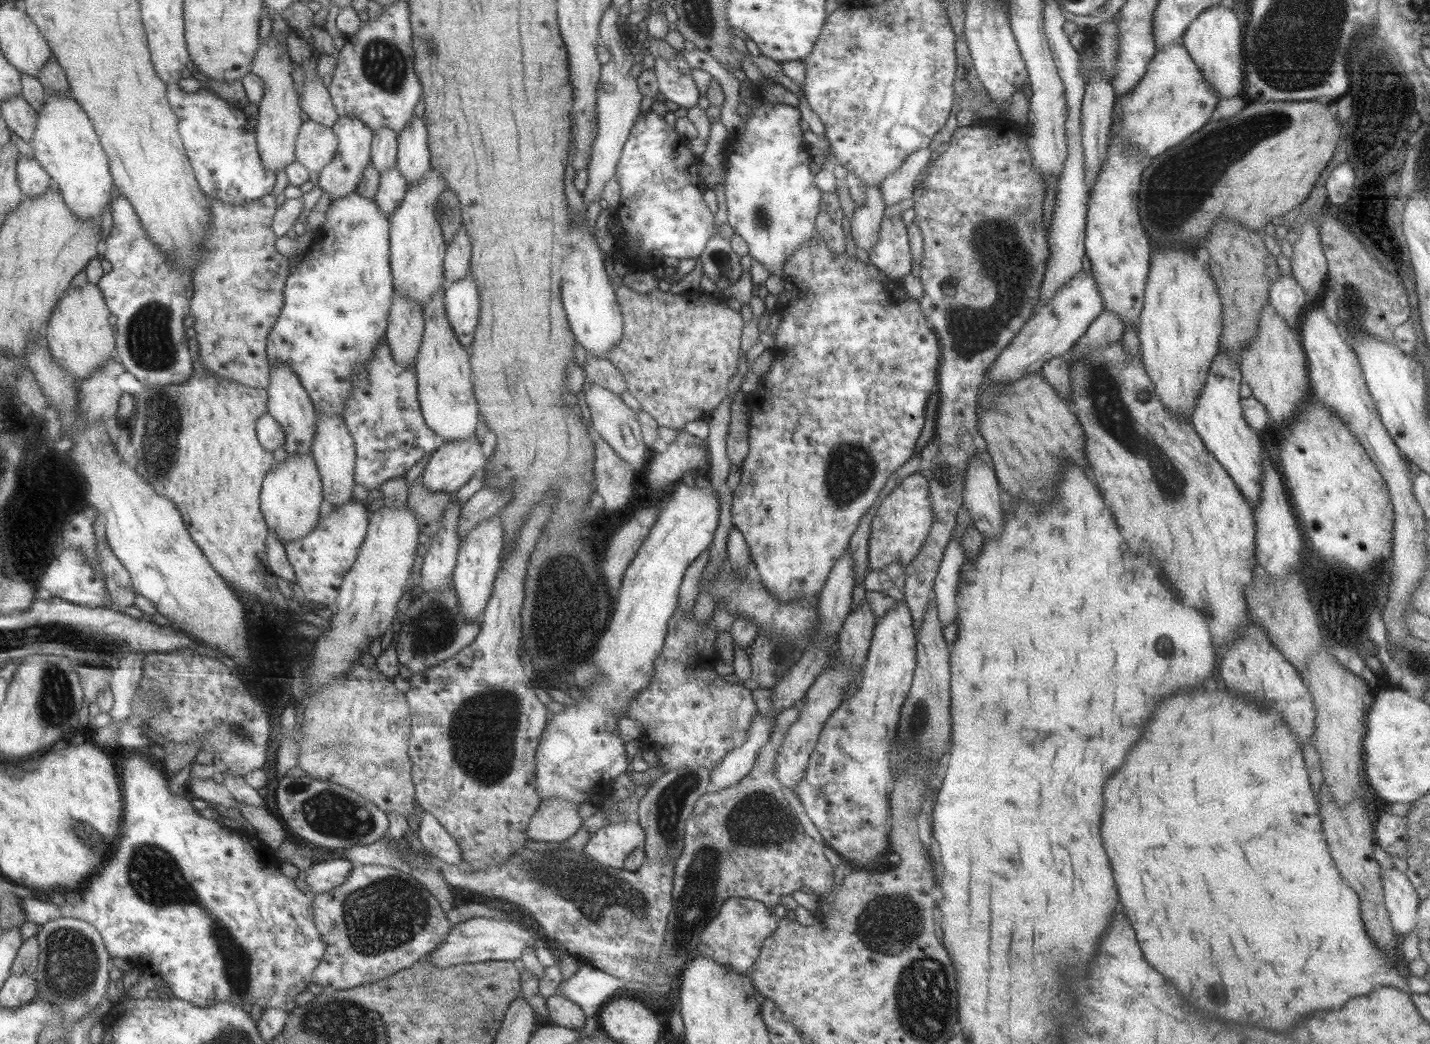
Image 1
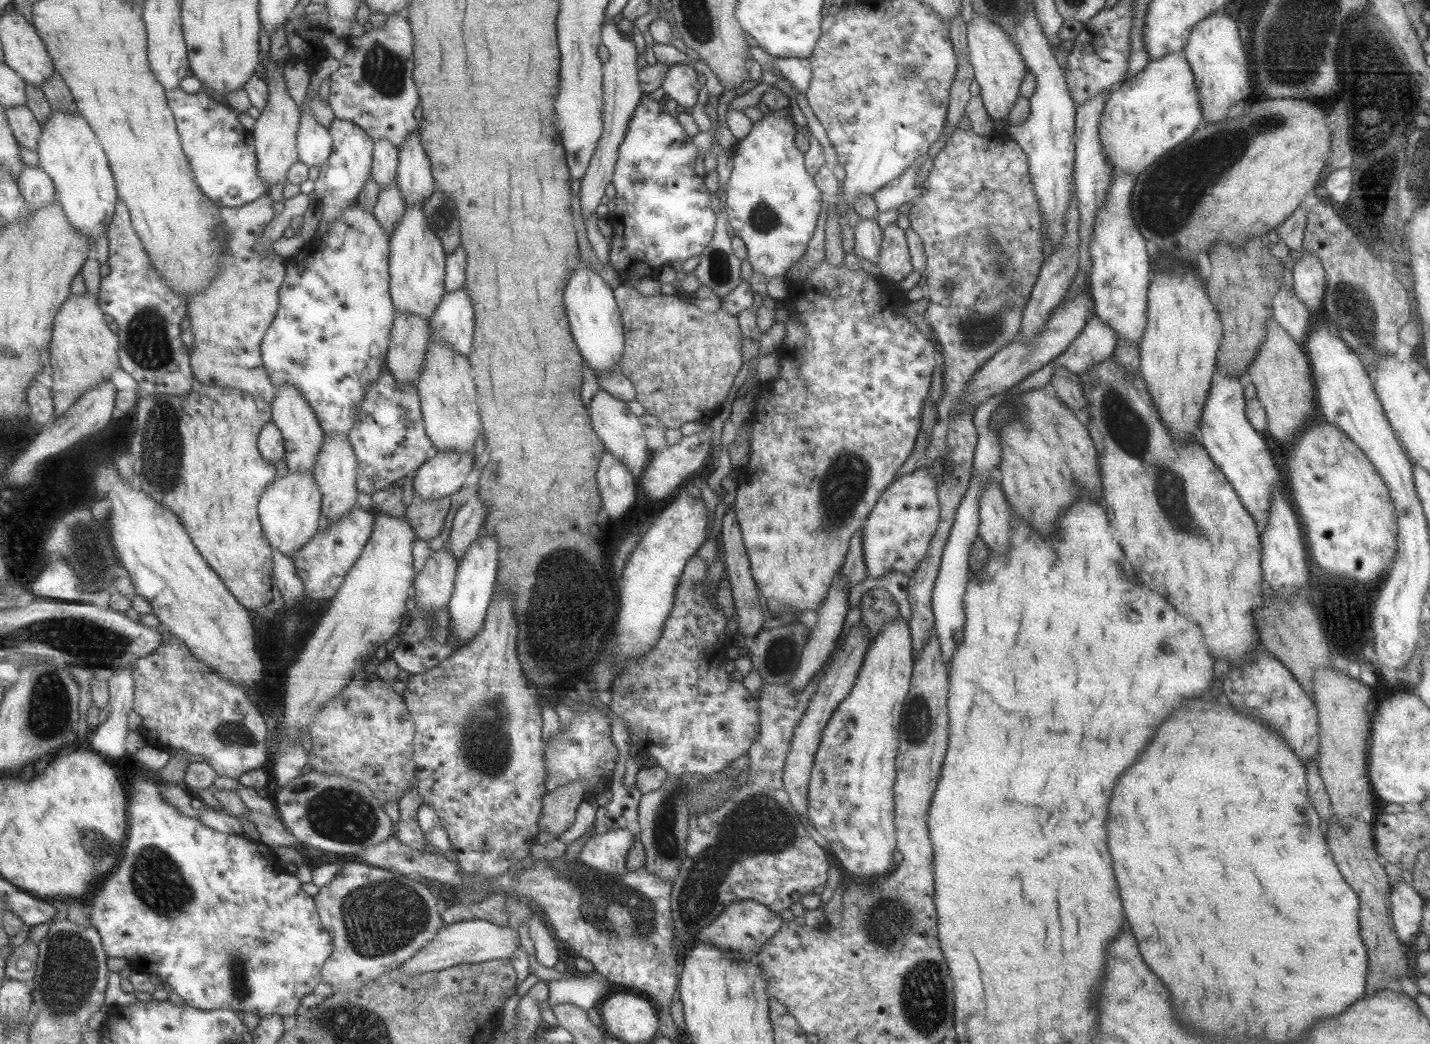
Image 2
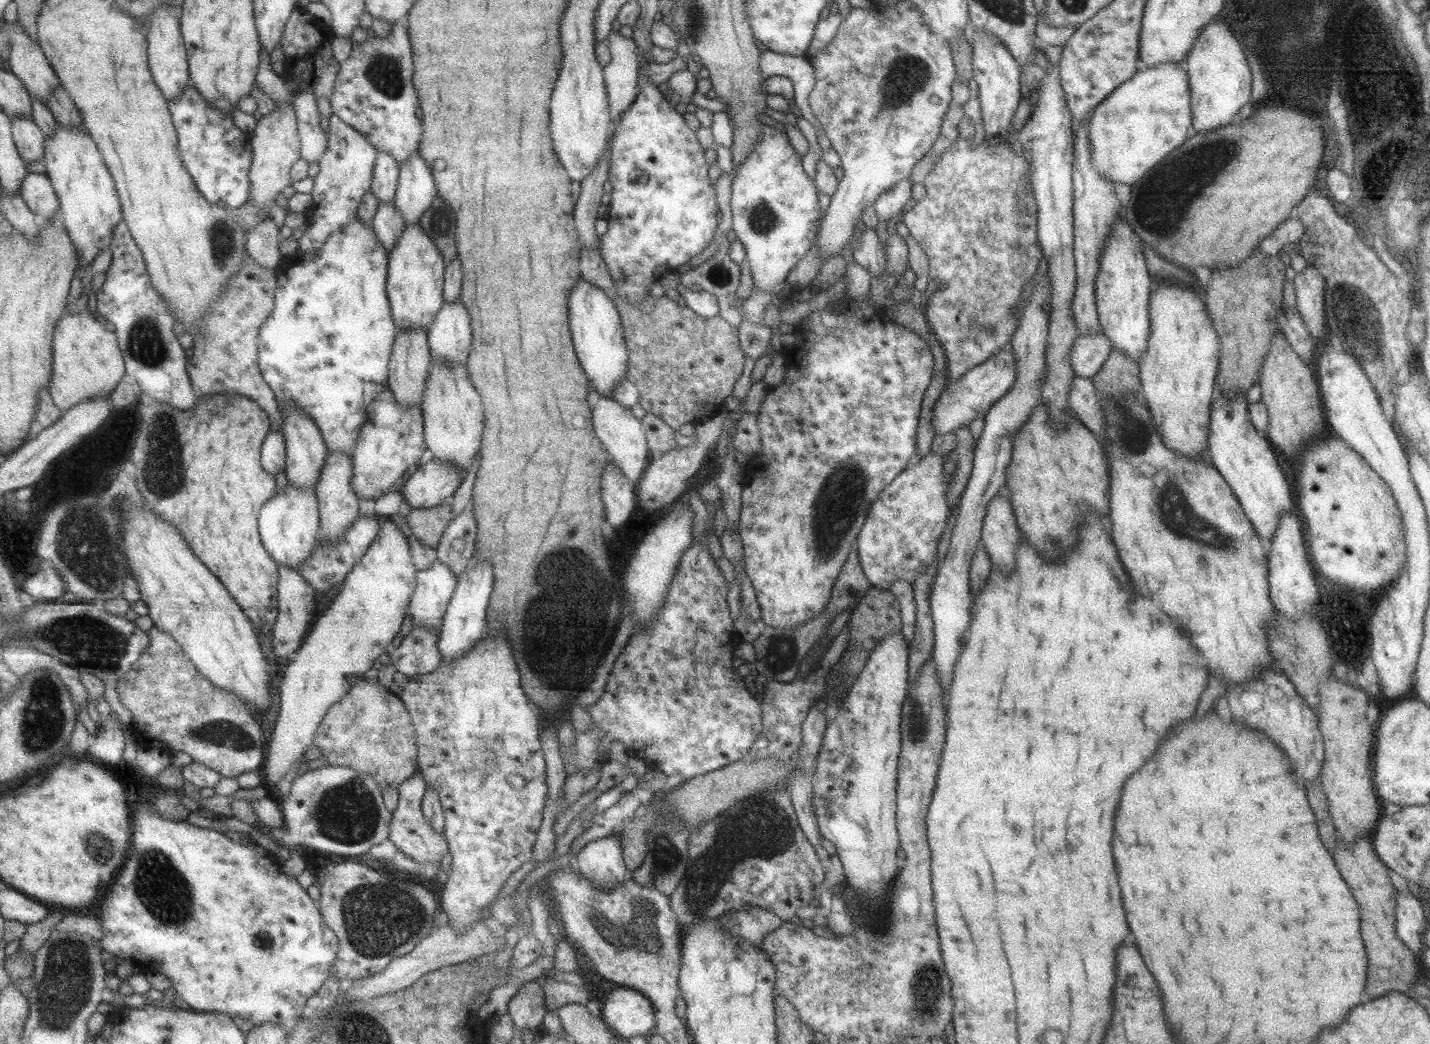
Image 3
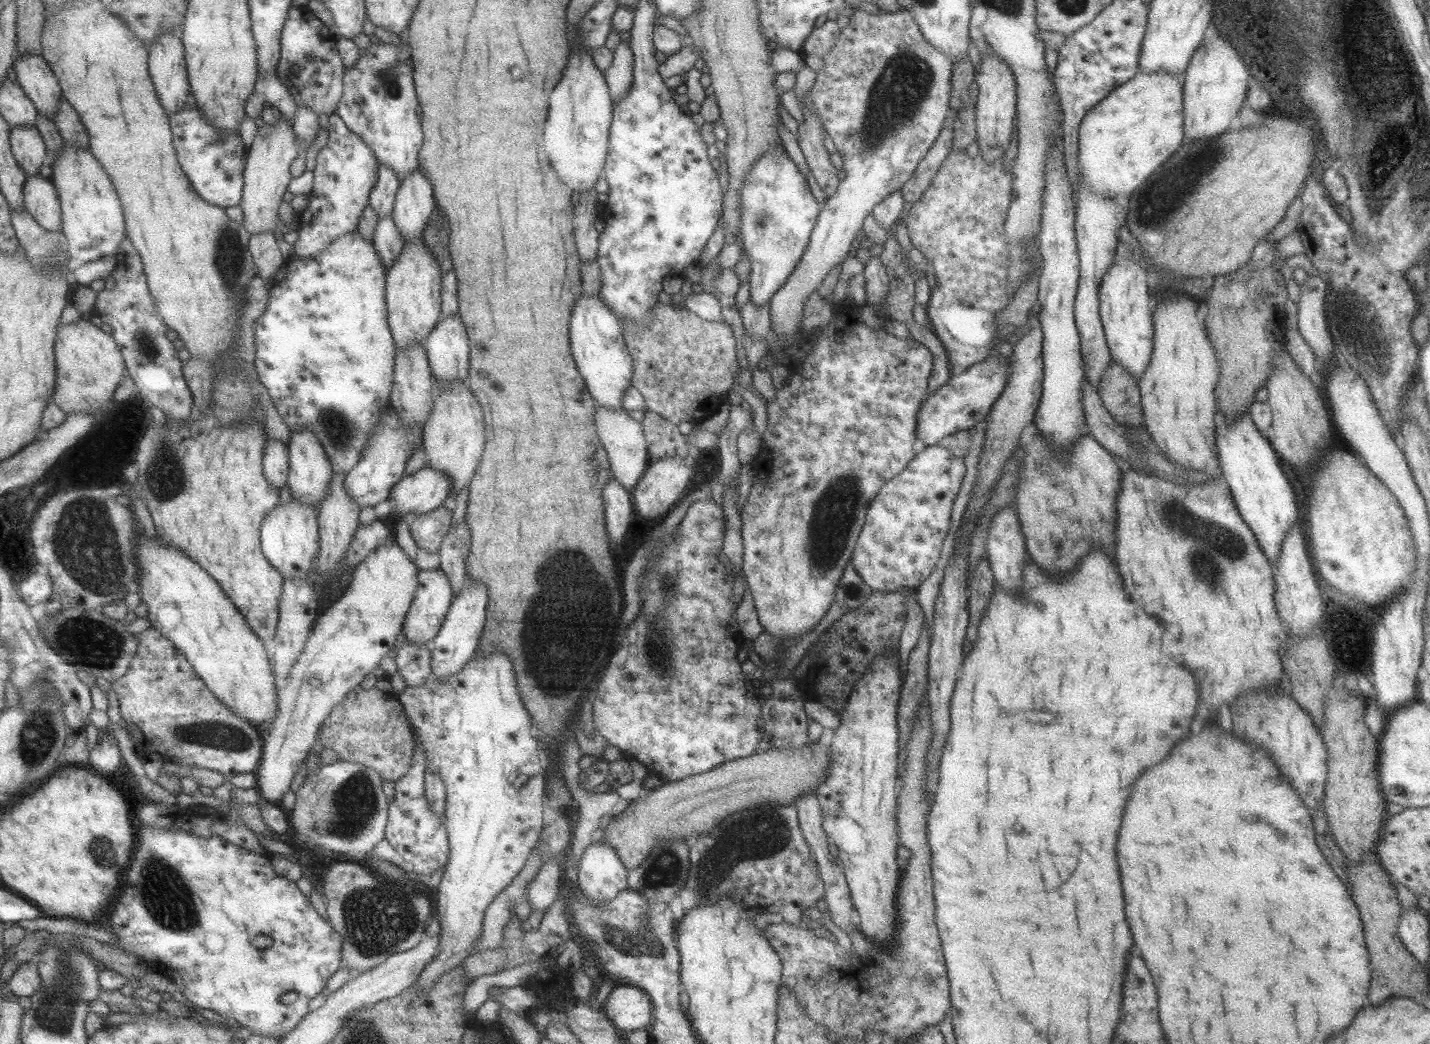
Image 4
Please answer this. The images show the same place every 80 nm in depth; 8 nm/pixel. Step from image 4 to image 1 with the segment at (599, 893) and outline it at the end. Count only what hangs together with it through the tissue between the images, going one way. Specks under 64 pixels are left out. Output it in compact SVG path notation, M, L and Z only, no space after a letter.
M626 818L590 833L581 851L601 866L623 869L627 855L643 843L643 829Z

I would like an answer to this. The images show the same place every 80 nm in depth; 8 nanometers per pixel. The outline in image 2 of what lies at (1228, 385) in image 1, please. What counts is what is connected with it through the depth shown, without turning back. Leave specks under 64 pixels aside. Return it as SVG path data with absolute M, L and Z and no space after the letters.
M1216 368L1194 440L1195 443L1203 446L1209 459L1227 479L1227 483L1233 487L1240 503L1253 517L1255 526L1260 532L1268 519L1273 489L1283 490L1283 480L1273 464L1271 452L1267 450L1262 434L1253 430L1247 422L1243 387L1243 381L1239 380L1239 377L1227 376Z

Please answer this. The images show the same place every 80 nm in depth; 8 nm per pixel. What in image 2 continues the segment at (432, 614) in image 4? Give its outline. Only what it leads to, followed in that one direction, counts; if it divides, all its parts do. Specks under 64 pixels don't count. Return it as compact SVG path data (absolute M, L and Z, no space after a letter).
M446 546L433 551L423 569L414 575L414 606L424 612L446 606L454 589L456 567L453 554L446 550Z

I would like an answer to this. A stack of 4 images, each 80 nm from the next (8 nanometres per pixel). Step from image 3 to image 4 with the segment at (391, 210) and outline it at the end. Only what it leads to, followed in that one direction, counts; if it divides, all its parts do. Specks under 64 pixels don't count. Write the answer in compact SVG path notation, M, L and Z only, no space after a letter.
M390 214L377 218L371 243L379 255L384 270L389 270L404 247L403 239L400 237L397 227L393 225Z

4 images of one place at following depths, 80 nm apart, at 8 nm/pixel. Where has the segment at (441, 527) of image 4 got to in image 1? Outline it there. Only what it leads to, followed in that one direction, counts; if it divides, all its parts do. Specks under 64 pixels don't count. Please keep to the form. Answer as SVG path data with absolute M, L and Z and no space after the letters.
M419 478L408 489L406 507L416 516L418 533L428 538L440 528L440 520L452 494L431 493L427 491Z

